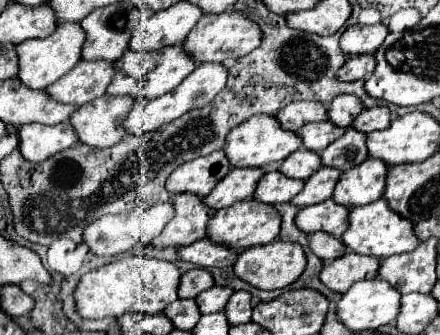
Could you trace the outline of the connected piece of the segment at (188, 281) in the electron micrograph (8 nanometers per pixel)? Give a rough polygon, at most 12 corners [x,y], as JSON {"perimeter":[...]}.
{"perimeter":[[195,268],[181,276],[179,298],[195,298],[213,286],[211,274]]}

